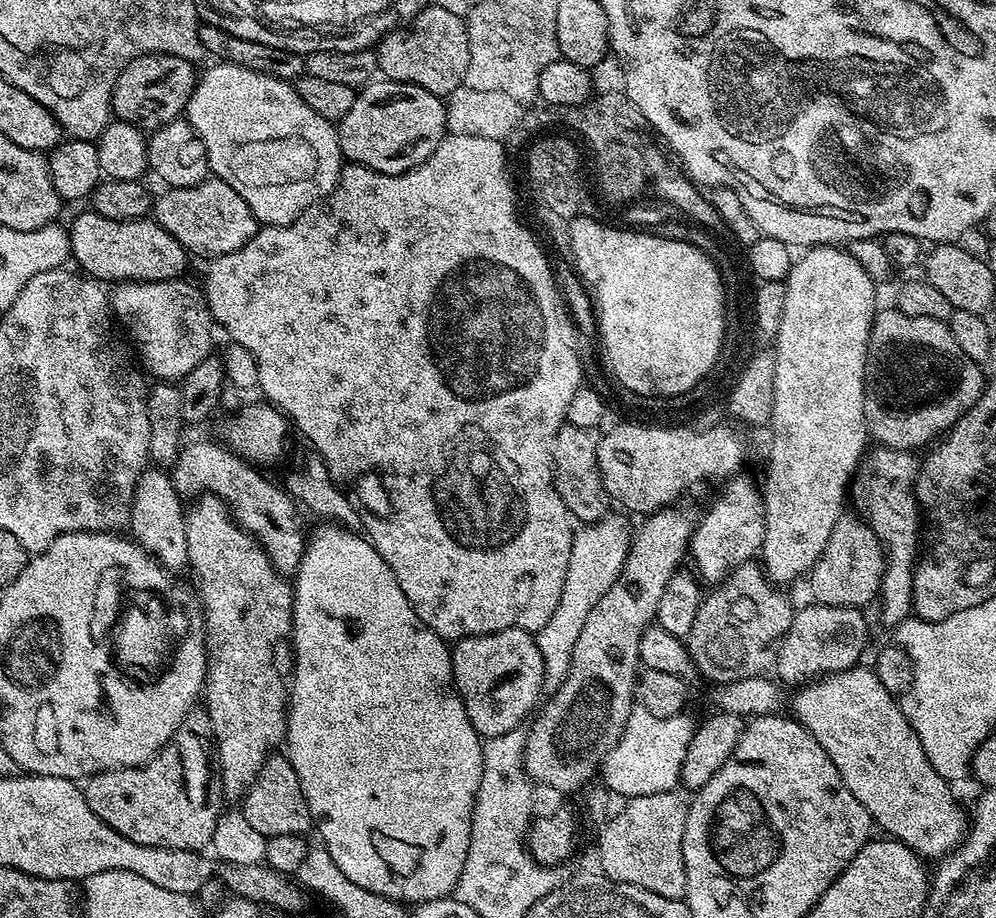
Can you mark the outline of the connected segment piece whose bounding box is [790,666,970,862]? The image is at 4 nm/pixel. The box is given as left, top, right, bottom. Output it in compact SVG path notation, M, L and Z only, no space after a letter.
M857 666L841 672L832 672L801 687L796 697L791 697L791 715L799 720L815 740L830 754L830 762L842 774L842 782L866 806L872 816L873 825L880 828L893 840L901 840L908 848L913 848L917 856L932 862L954 852L964 839L970 820L962 809L956 805L956 796L952 793L953 785L938 774L928 761L922 750L922 742L918 742L918 734L910 726L901 701L886 690L871 667Z

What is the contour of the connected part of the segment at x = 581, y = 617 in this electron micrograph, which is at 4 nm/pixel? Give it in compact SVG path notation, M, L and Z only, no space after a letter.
M609 511L600 520L577 527L572 533L570 562L566 570L566 582L562 586L562 598L554 609L554 614L550 614L550 622L546 622L546 626L535 633L536 645L544 663L545 689L559 689L568 679L574 642L578 642L578 634L582 626L586 626L586 618L590 618L590 610L594 610L598 598L602 598L602 594L606 594L606 590L616 584L632 549L634 524L632 528L631 522L627 520L629 517L615 511Z

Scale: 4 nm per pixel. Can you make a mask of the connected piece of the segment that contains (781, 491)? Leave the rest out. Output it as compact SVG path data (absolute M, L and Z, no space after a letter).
M812 246L807 249L804 257L793 263L786 286L786 306L782 310L782 326L778 326L777 342L775 344L776 365L774 366L774 410L772 419L774 426L771 428L771 441L768 452L768 477L762 480L762 495L764 498L764 517L766 530L764 531L764 546L762 549L762 567L768 573L768 579L777 586L785 586L791 580L796 580L800 575L811 573L818 562L822 550L826 550L826 542L830 542L830 530L841 518L845 511L846 493L860 467L862 457L865 455L864 443L869 443L870 433L868 423L864 421L864 371L868 368L868 339L872 329L872 320L876 317L878 303L876 304L877 285L873 284L870 274L862 270L860 263L850 253L840 246Z

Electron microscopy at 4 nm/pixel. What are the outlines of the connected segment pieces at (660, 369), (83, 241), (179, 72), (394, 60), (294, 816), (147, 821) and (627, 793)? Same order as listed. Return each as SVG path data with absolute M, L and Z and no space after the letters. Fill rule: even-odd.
M580 216L570 226L569 242L576 259L575 271L594 297L598 336L604 339L604 352L617 385L644 396L650 392L687 390L688 384L710 367L716 344L720 344L720 284L716 284L712 264L681 240L670 240L664 234L651 236L648 230L629 230Z
M85 210L73 224L70 224L68 241L72 247L71 259L77 260L81 264L79 267L97 282L105 282L104 280L112 280L111 282L175 280L185 275L183 272L186 253L183 246L152 218L111 220L102 218L91 210Z
M160 52L134 58L112 87L112 116L141 130L155 130L179 119L196 88L198 74L194 68L191 61Z
M433 3L424 8L406 25L388 32L374 49L379 75L386 80L422 86L430 94L447 98L452 91L464 84L470 66L470 42L465 17L450 14Z
M272 754L268 757L243 795L242 804L246 822L266 837L278 834L304 836L308 831L313 831L314 821L304 800L298 774L294 774L294 766L288 761L287 755Z
M181 726L173 734L169 744L165 744L151 761L138 768L112 768L109 772L87 777L82 791L90 810L94 810L94 814L98 814L98 818L102 818L106 826L130 838L130 842L151 848L191 852L200 852L211 845L216 821L222 813L220 800L225 799L223 782L219 775L214 774L214 748L209 737L199 736L194 729L188 727Z
M633 707L622 738L604 759L602 780L604 776L605 786L603 787L609 793L610 791L617 792L618 795L624 796L623 798L673 791L680 784L684 749L693 731L694 720L692 724L688 714L670 718L648 716L646 719L643 708Z

